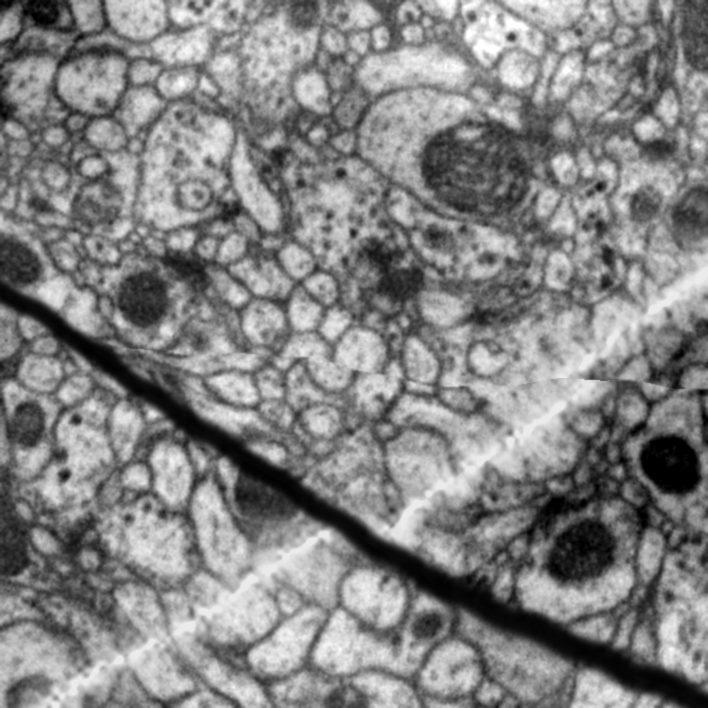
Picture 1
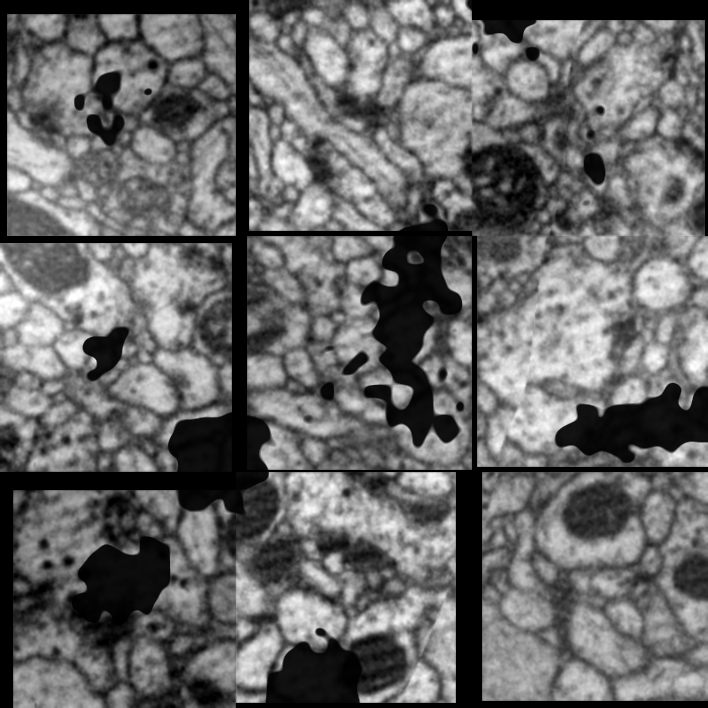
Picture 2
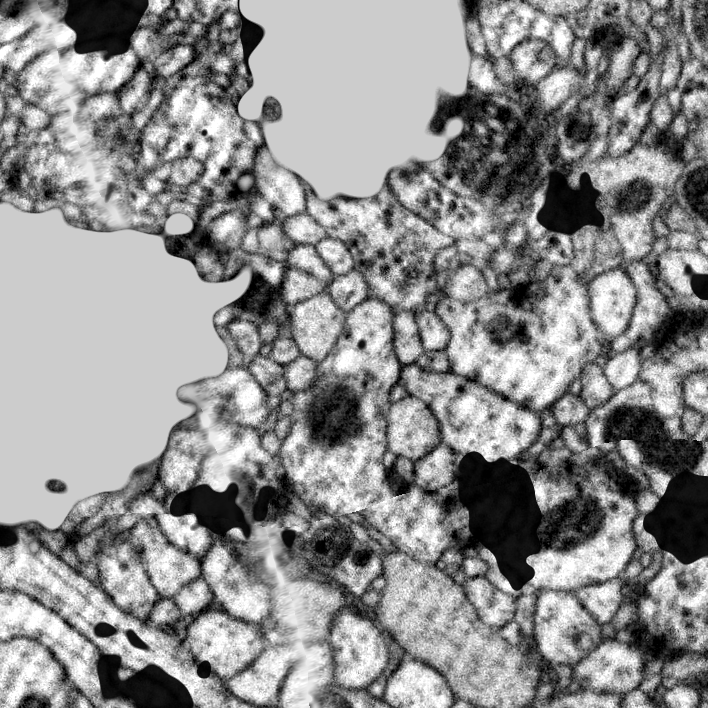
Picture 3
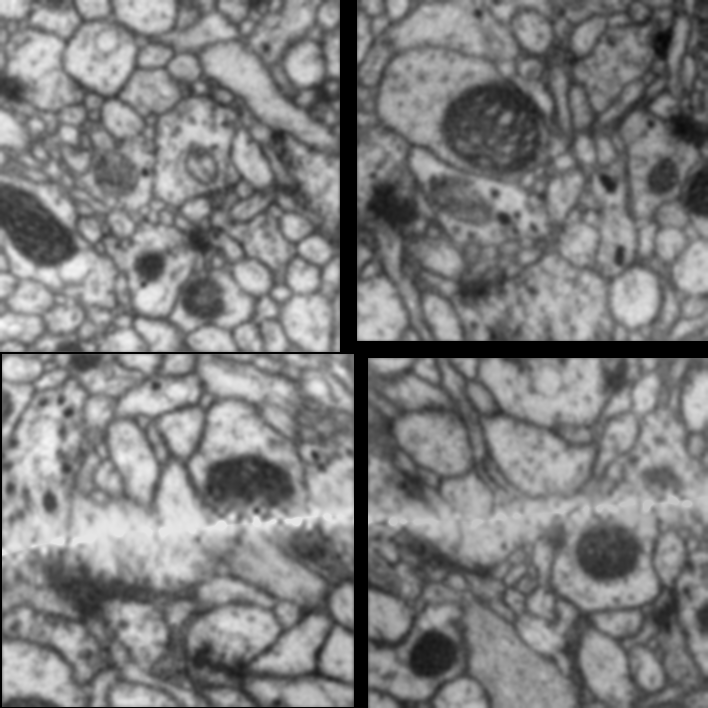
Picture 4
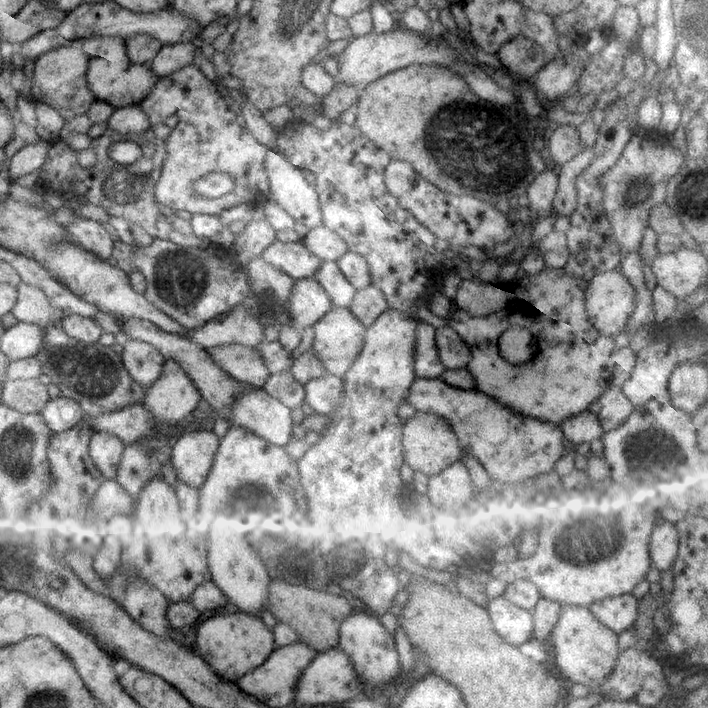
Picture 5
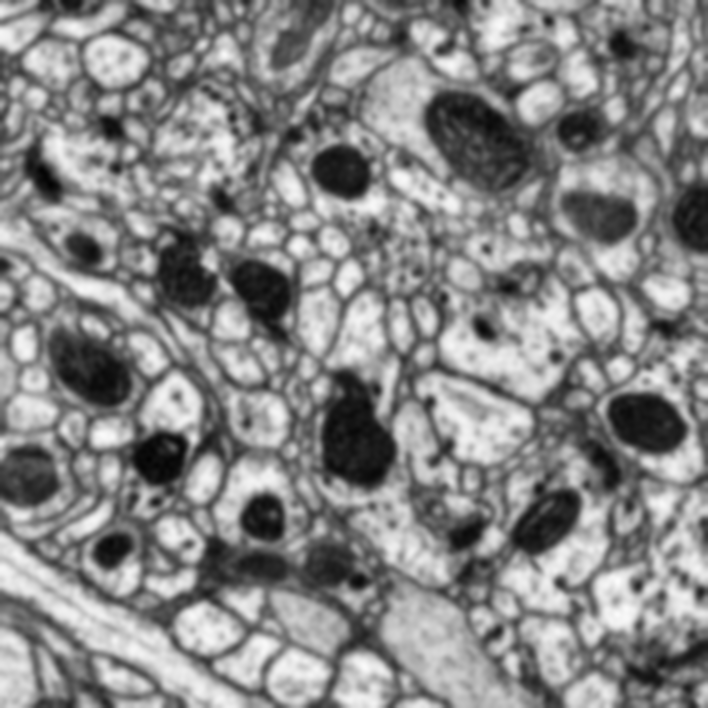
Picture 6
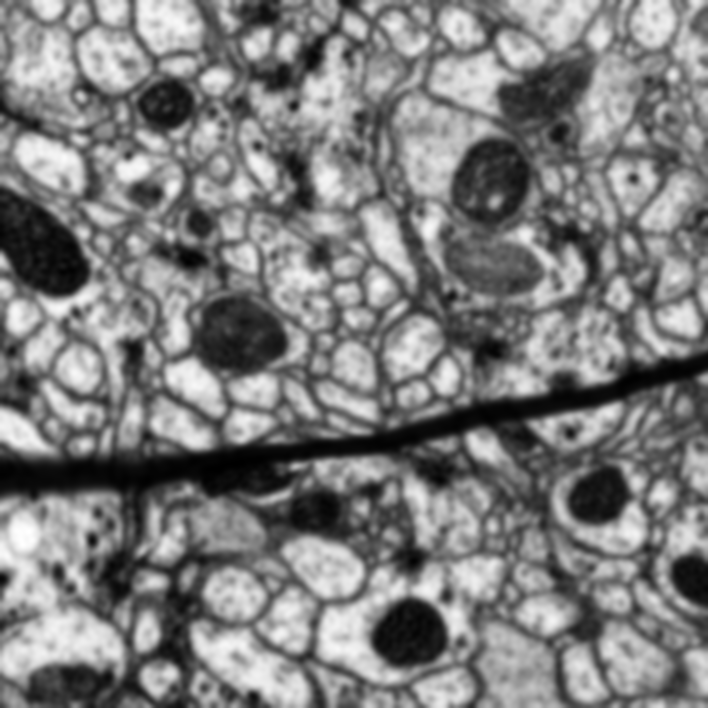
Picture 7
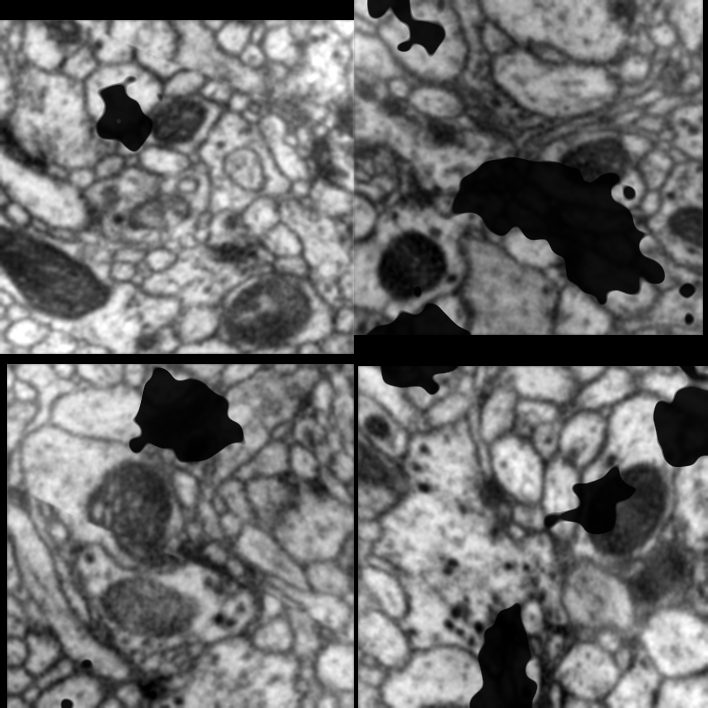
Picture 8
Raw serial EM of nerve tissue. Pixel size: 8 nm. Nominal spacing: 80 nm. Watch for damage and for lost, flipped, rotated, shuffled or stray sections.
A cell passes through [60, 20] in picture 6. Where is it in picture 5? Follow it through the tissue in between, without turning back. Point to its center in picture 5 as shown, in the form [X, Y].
[91, 19]

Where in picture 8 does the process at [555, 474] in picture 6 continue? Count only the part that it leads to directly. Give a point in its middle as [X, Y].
[593, 169]

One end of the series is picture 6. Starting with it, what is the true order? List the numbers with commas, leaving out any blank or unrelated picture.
6, 3, 5, 1, 4, 2, 8, 7

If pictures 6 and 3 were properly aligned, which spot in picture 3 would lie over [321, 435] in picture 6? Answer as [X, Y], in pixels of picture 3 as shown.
[293, 411]

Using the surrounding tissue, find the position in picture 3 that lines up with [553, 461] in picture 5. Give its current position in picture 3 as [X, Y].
[535, 444]

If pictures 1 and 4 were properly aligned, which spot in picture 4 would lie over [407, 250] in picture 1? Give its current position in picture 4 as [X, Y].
[420, 204]

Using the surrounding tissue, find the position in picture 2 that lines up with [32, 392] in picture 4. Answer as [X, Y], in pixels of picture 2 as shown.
[39, 430]

